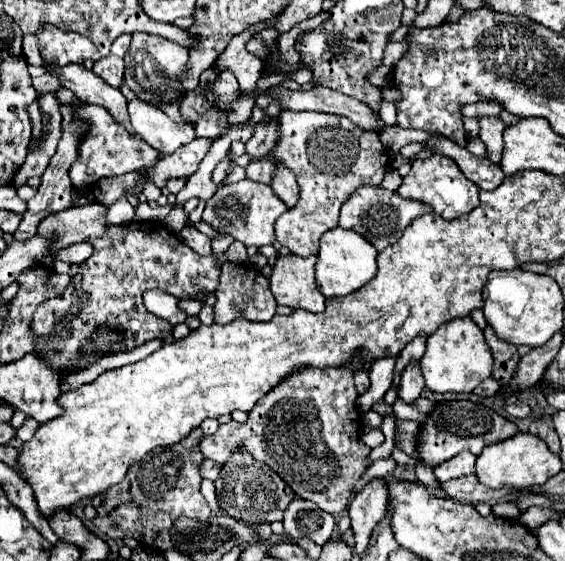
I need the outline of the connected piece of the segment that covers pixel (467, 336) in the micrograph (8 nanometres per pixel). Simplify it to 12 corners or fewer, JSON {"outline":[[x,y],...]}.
{"outline":[[472,317],[426,341],[422,375],[436,393],[470,393],[492,373]]}

